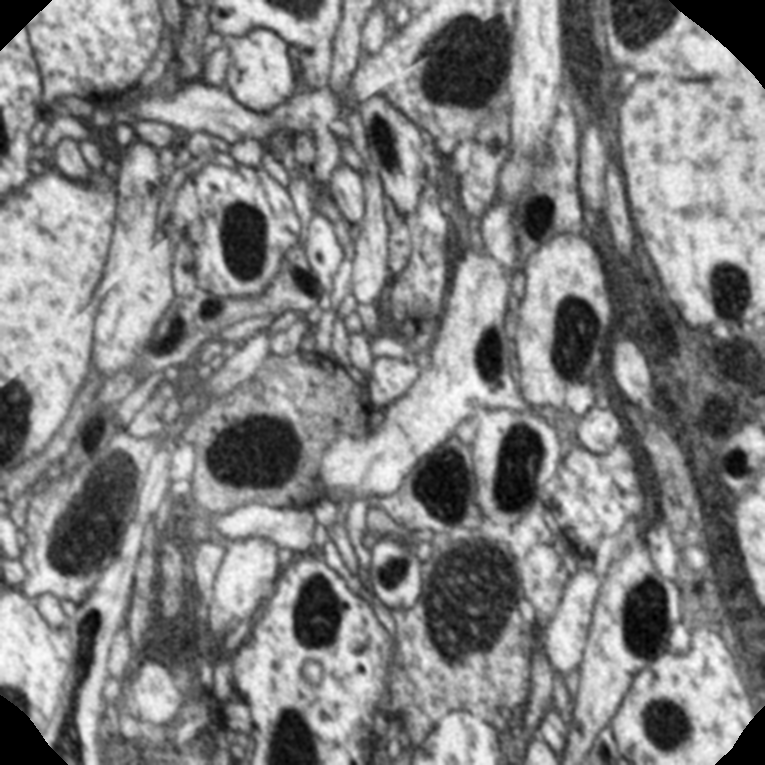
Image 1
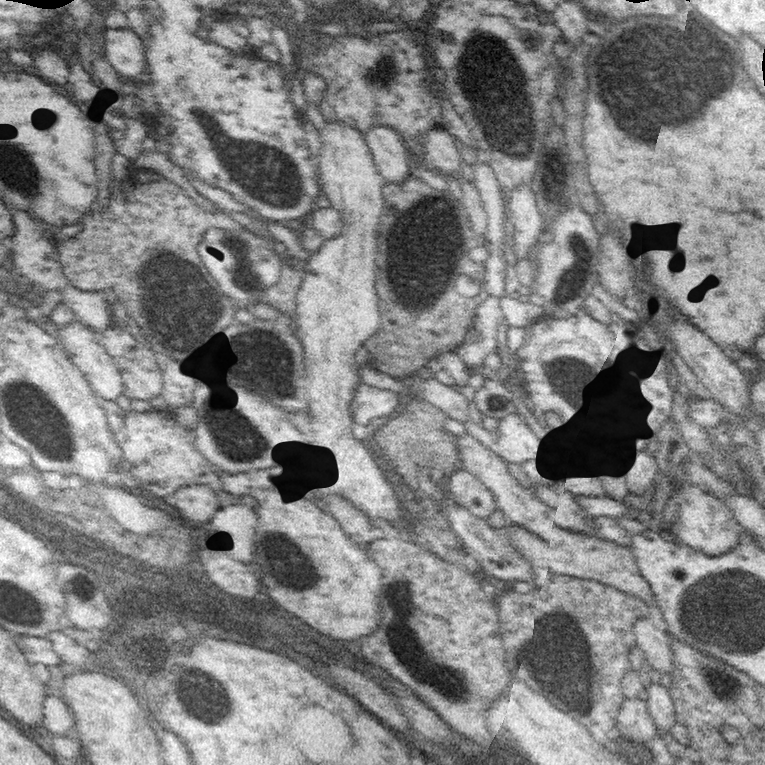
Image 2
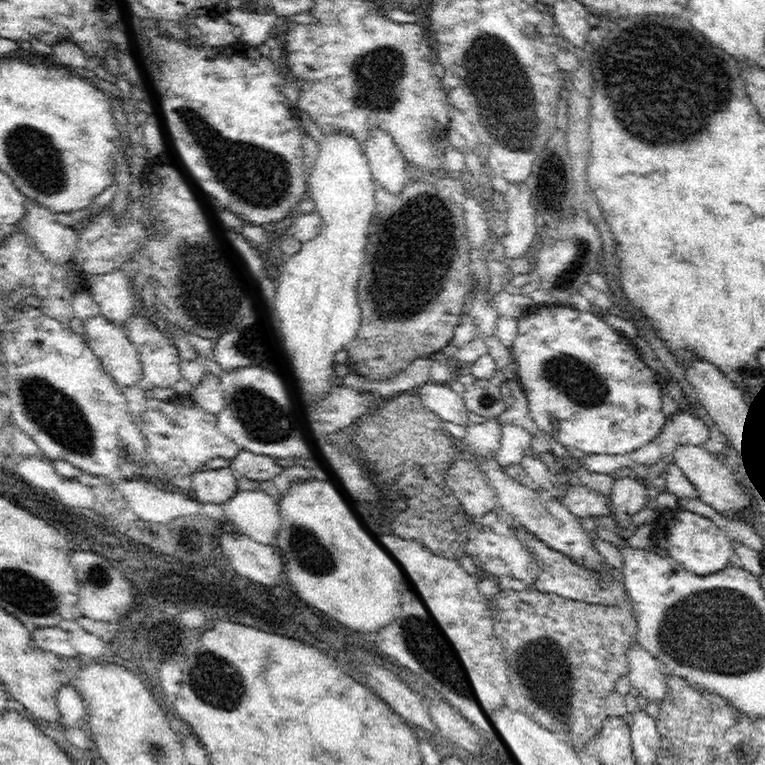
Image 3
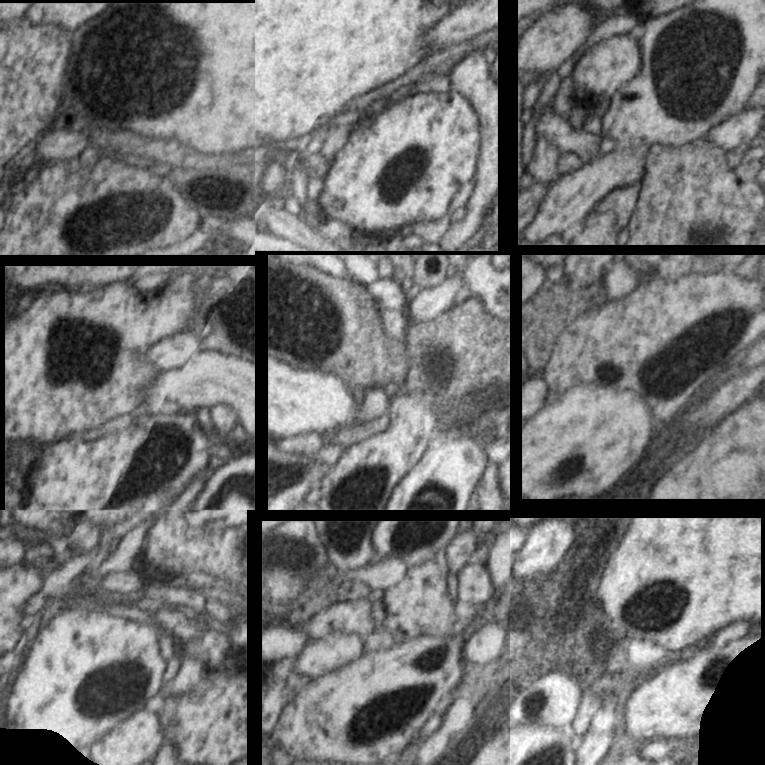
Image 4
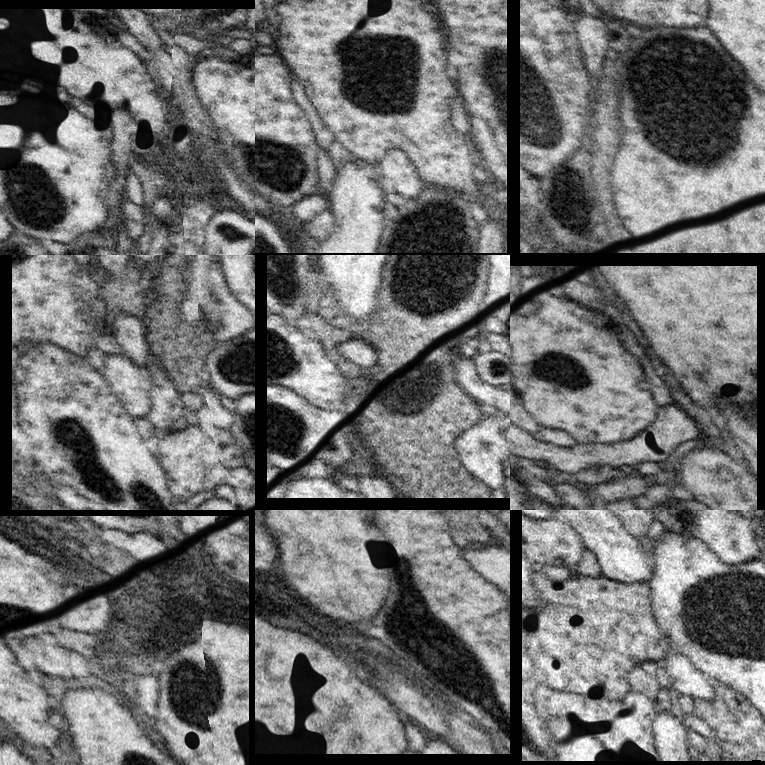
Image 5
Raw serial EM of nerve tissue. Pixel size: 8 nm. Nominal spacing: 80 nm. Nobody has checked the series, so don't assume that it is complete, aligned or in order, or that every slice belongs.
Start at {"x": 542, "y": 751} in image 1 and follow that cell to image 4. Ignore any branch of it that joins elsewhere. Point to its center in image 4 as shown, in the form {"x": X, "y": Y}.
{"x": 139, "y": 738}

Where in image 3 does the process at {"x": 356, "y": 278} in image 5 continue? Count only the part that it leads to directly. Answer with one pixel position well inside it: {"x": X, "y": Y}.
{"x": 316, "y": 287}

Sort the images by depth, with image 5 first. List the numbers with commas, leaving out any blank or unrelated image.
5, 4, 3, 2, 1

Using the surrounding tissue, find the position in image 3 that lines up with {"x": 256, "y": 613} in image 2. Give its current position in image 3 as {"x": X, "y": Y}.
{"x": 272, "y": 596}

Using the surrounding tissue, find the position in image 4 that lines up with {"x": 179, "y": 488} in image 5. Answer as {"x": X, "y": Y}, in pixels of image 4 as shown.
{"x": 441, "y": 618}

